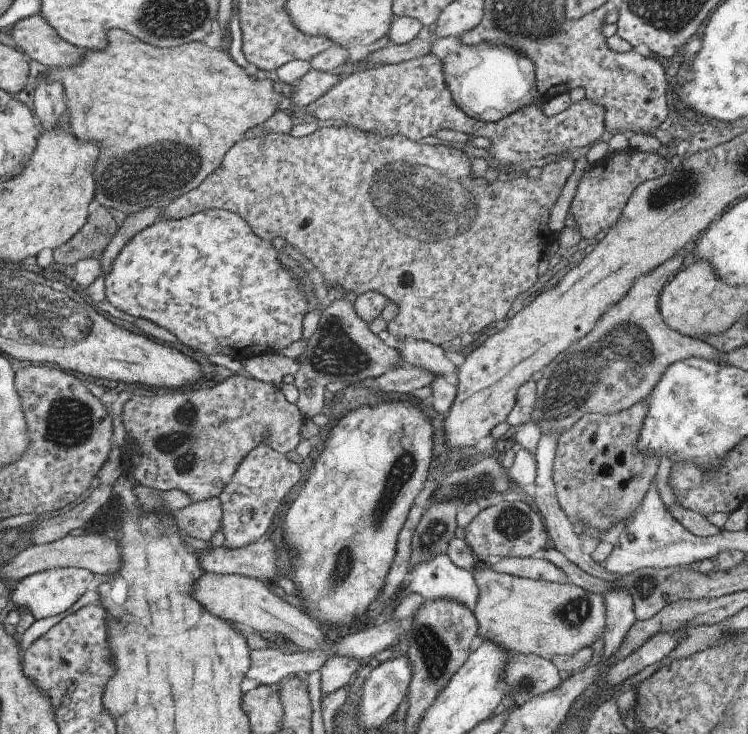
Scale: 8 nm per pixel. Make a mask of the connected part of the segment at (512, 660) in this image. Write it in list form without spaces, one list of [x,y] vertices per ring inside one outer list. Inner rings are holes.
[[[515,653],[508,656],[508,664],[504,668],[504,682],[504,694],[513,698],[517,705],[521,705],[532,697],[558,688],[563,681],[556,666],[548,658],[532,653]]]

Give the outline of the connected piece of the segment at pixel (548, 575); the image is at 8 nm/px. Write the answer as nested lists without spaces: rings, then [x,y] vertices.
[[[512,556],[502,557],[500,562],[496,563],[493,566],[485,562],[483,562],[482,564],[489,565],[491,570],[494,570],[494,572],[502,572],[502,574],[510,574],[510,576],[520,576],[534,580],[556,582],[556,584],[566,584],[568,581],[566,573],[564,573],[562,569],[558,568],[552,562],[549,562],[546,559],[539,559],[535,557],[522,558]]]

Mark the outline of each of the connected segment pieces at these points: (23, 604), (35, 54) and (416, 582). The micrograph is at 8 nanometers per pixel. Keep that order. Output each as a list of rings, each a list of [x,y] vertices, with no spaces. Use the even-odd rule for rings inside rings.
[[[54,567],[30,574],[14,583],[14,590],[10,594],[16,610],[27,609],[35,620],[56,616],[68,610],[82,594],[88,590],[88,585],[93,581],[94,574],[88,569],[76,567]]]
[[[40,13],[14,24],[11,35],[16,48],[30,61],[39,62],[42,66],[74,66],[84,58],[84,50],[58,36]]]
[[[436,554],[436,558],[430,558],[430,562],[420,562],[409,568],[406,583],[400,588],[398,598],[406,598],[412,593],[418,593],[425,600],[436,600],[436,598],[446,598],[446,600],[454,600],[470,610],[476,608],[478,604],[478,584],[474,580],[471,571],[458,568],[447,554]]]

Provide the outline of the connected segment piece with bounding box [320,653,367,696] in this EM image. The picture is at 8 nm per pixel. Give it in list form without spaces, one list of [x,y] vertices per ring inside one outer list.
[[[332,653],[330,658],[325,661],[324,666],[320,668],[321,696],[328,696],[328,694],[336,692],[338,688],[351,683],[366,661],[362,658],[354,660],[352,657]]]

